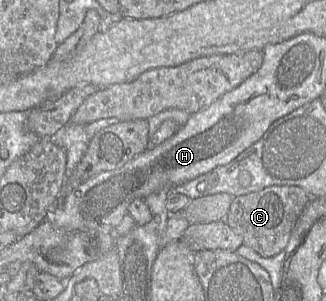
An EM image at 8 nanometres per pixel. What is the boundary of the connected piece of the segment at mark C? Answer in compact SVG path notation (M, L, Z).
M269 186L258 192L234 197L225 222L235 233L242 236L244 245L262 257L272 257L285 249L295 222L310 198L310 195L298 186Z

